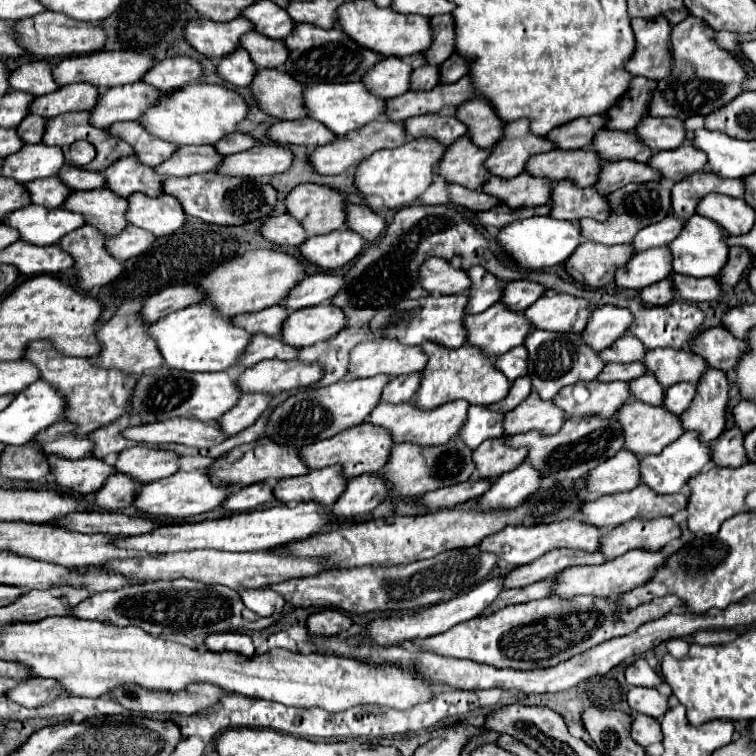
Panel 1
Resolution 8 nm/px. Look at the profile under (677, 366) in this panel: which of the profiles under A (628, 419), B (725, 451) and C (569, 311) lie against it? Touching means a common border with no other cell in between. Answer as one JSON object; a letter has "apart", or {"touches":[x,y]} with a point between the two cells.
{"A":"apart","B":"apart","C":"apart"}

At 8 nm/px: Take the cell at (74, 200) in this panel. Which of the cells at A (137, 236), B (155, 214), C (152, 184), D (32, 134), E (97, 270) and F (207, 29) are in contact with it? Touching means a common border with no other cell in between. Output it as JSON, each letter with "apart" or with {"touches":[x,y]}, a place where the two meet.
{"A":{"touches":[118,233]},"B":{"touches":[125,211]},"C":{"touches":[115,193]},"D":"apart","E":{"touches":[96,229]},"F":"apart"}

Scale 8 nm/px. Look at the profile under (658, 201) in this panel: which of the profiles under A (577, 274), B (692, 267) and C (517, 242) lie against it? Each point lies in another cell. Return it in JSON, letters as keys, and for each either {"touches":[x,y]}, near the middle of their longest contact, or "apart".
{"A":{"touches":[605,244]},"B":"apart","C":{"touches":[580,231]}}

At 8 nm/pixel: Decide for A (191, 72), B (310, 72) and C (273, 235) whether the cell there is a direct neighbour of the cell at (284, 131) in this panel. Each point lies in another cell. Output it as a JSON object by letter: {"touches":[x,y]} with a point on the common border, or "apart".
{"A":"apart","B":"apart","C":"apart"}

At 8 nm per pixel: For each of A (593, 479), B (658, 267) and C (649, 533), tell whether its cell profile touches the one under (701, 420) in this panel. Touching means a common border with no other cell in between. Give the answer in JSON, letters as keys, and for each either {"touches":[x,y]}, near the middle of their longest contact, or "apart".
{"A":"apart","B":"apart","C":"apart"}

